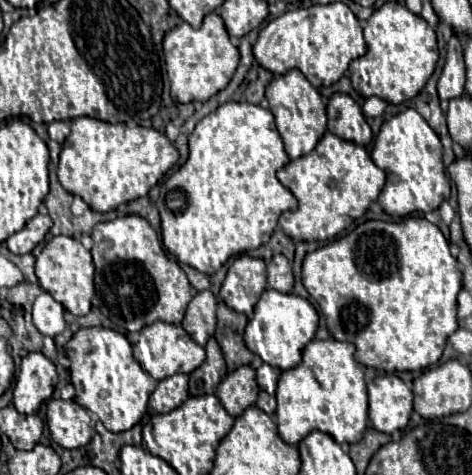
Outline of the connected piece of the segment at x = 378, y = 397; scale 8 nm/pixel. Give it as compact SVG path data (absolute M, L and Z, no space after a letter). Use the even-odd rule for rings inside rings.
M378 375L368 383L370 421L380 433L402 431L412 415L412 391L398 375Z

